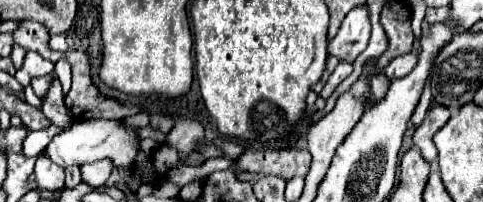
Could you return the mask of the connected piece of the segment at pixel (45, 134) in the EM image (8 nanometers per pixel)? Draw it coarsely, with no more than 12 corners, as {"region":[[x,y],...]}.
{"region":[[53,124],[45,130],[30,131],[23,150],[39,156],[60,132]]}

